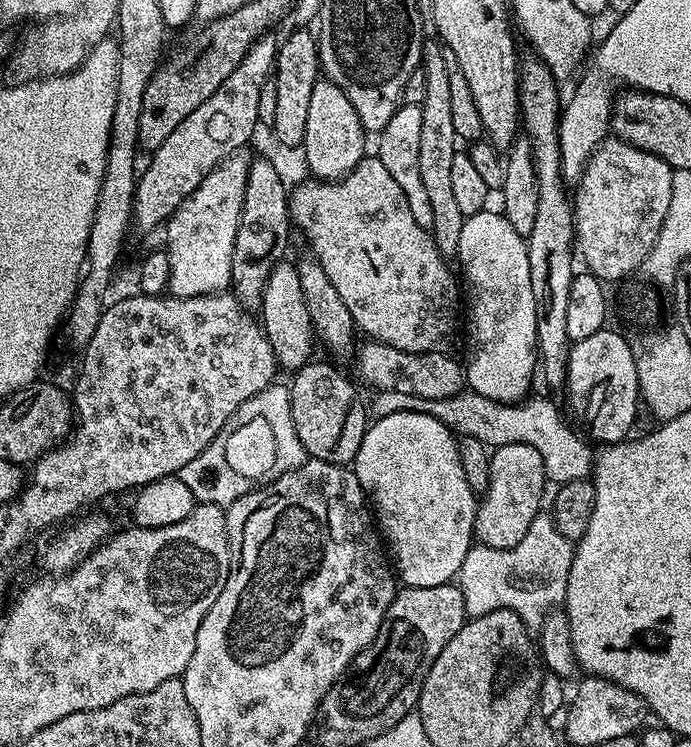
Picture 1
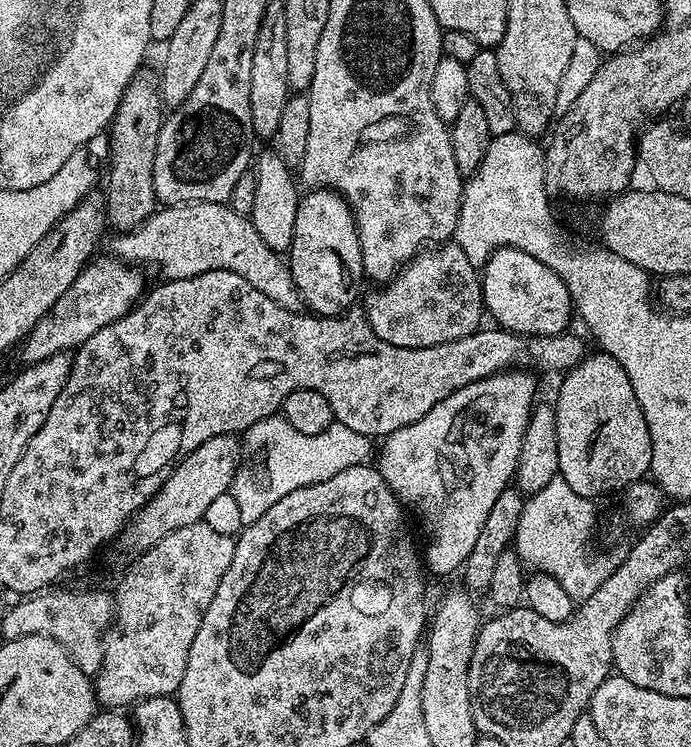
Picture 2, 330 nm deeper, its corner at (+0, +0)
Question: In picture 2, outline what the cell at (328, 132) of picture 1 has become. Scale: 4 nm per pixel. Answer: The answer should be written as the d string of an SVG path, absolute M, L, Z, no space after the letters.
M317 188L301 195L298 218L294 218L294 238L286 256L300 299L309 313L339 316L357 303L356 287L365 279L362 246L352 208L339 192Z

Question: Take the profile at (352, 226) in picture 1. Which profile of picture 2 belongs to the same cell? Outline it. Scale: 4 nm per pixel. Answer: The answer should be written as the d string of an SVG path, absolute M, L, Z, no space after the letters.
M448 242L443 245L444 252L428 252L432 250L421 250L392 277L387 281L385 292L372 292L368 296L368 304L366 303L366 315L370 326L374 330L374 334L378 334L378 338L382 338L382 342L390 342L394 346L402 346L403 348L425 348L426 346L434 346L442 342L454 342L454 338L466 338L466 334L475 332L481 327L482 320L480 316L485 315L484 311L484 293L480 290L481 273L478 268L471 264L467 258L465 251L461 250L455 242Z

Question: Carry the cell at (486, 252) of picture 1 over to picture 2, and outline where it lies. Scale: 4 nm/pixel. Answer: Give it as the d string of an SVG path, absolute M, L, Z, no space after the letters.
M528 370L495 372L493 376L487 376L478 382L470 382L470 386L462 386L462 390L454 390L454 394L450 394L450 398L438 402L438 406L434 406L434 410L430 410L430 414L418 418L418 422L410 422L410 426L402 426L402 430L394 430L389 436L383 437L384 449L381 452L379 449L378 452L380 473L393 494L400 499L401 505L411 515L413 512L418 519L424 520L424 532L428 535L428 541L422 544L422 560L429 573L437 572L440 576L448 576L451 572L459 573L463 569L466 558L470 558L470 550L474 550L474 541L478 539L478 533L482 530L482 525L486 523L486 518L490 515L490 510L494 507L498 494L502 494L502 490L506 490L513 483L518 462L518 450L522 450L522 434L526 434L526 422L530 420L530 414L534 407L532 395L536 392L535 378L537 379Z

